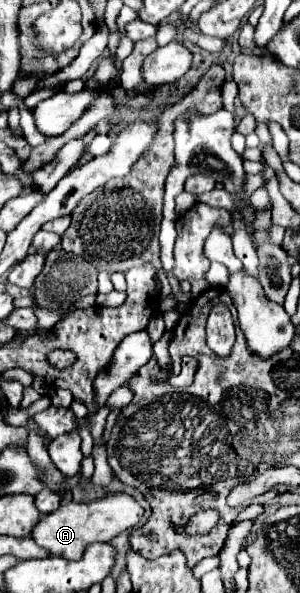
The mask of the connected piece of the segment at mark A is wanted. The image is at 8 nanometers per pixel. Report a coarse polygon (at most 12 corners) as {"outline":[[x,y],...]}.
{"outline":[[127,494],[65,502],[41,516],[31,538],[53,556],[79,558],[137,526]]}

